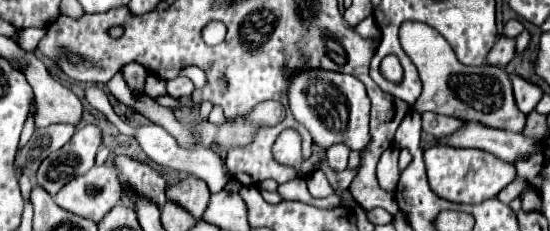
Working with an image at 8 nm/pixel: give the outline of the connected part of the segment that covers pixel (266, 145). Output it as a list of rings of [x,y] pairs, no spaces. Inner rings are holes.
[[[287,110],[287,116],[285,116],[285,120],[283,120],[279,126],[261,130],[259,136],[255,138],[255,142],[253,142],[251,146],[247,146],[245,150],[231,150],[231,154],[227,156],[227,168],[229,168],[229,172],[233,174],[233,178],[235,178],[237,182],[241,182],[241,184],[257,184],[257,182],[263,182],[263,180],[267,180],[267,178],[277,180],[277,184],[285,184],[285,182],[289,182],[289,180],[293,180],[293,178],[299,178],[301,174],[299,174],[293,166],[279,164],[279,162],[273,158],[273,152],[271,152],[271,146],[275,144],[277,136],[279,136],[283,130],[287,130],[287,128],[291,128],[291,130],[295,130],[295,132],[301,134],[301,140],[303,140],[303,158],[307,160],[307,158],[311,156],[311,142],[313,142],[313,140],[311,140],[311,134],[309,134],[309,132],[293,118],[293,114]]]

